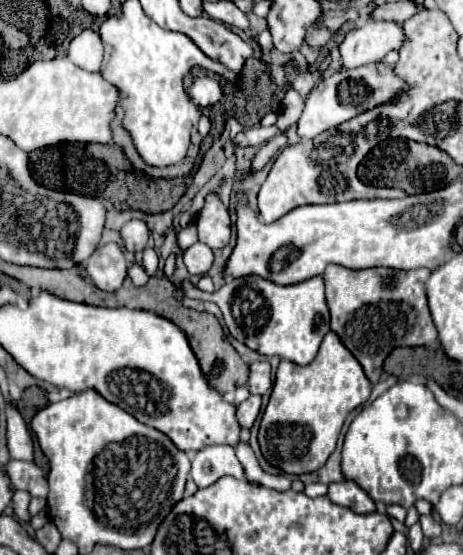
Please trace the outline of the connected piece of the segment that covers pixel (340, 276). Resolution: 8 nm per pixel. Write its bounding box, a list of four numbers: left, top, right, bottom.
[324,264,438,384]

